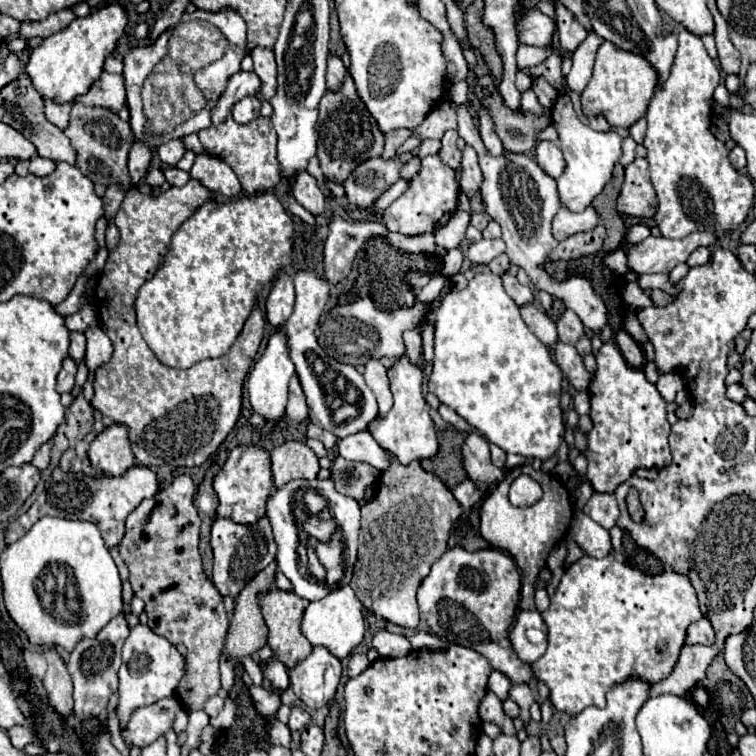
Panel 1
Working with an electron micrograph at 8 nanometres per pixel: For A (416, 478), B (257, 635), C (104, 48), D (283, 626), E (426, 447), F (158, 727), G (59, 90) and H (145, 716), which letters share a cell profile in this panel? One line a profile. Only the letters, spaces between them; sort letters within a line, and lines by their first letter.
A
B
C G
D
E
F H

